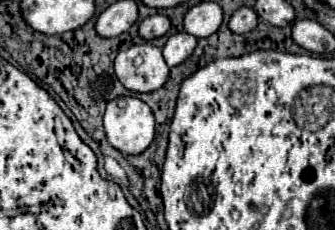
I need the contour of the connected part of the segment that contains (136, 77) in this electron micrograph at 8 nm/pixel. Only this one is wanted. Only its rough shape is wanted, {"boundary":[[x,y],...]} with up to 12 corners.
{"boundary":[[133,45],[115,57],[125,89],[149,93],[169,77],[161,49]]}

